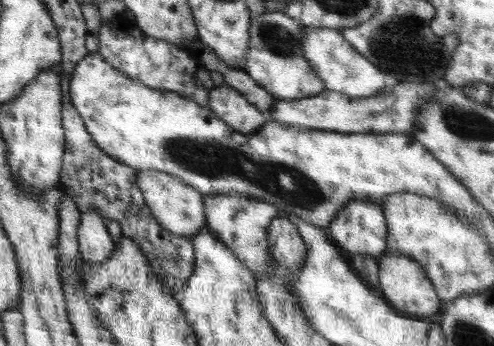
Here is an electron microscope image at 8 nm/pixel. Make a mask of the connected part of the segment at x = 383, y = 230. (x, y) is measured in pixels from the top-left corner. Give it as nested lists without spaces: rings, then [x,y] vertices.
[[[349,200],[328,226],[327,231],[332,242],[336,243],[338,249],[342,249],[348,257],[364,254],[376,260],[382,258],[386,251],[386,236],[388,236],[388,225],[386,225],[382,208],[382,204]]]

